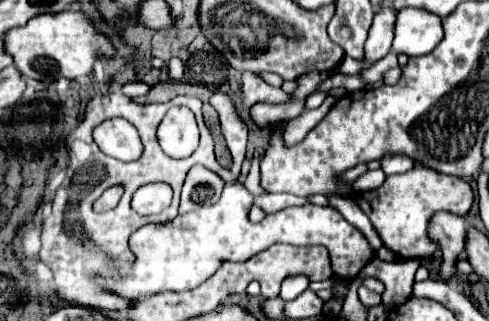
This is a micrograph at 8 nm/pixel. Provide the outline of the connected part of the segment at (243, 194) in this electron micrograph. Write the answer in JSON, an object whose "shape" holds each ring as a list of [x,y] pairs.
{"shape":[[[225,185],[221,201],[215,205],[179,215],[169,223],[149,223],[131,235],[131,251],[135,253],[135,265],[131,275],[115,285],[107,281],[107,287],[119,291],[121,297],[139,301],[161,291],[187,291],[207,281],[223,261],[247,261],[255,253],[267,249],[273,243],[287,245],[323,245],[327,247],[337,279],[353,279],[365,263],[375,257],[365,235],[345,221],[345,217],[319,205],[305,205],[301,209],[285,209],[275,215],[267,215],[261,223],[249,221],[251,193],[245,185]]]}

